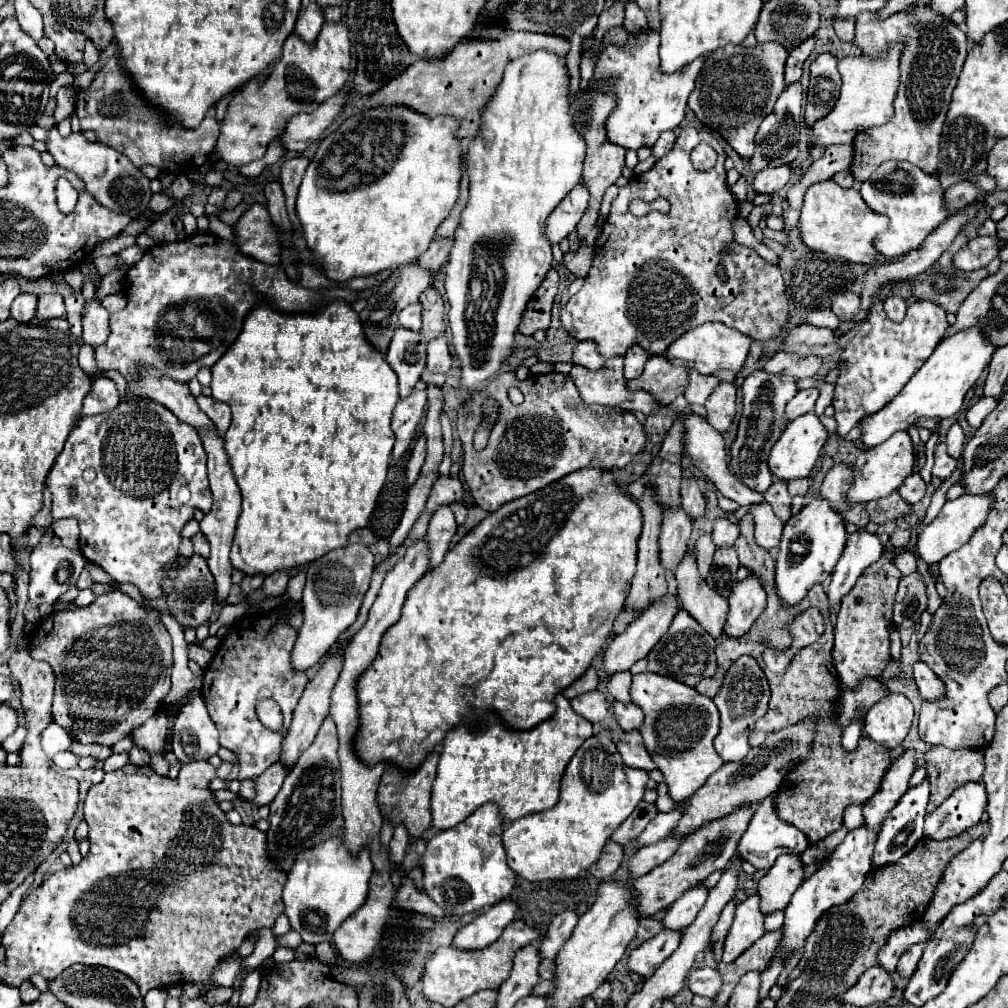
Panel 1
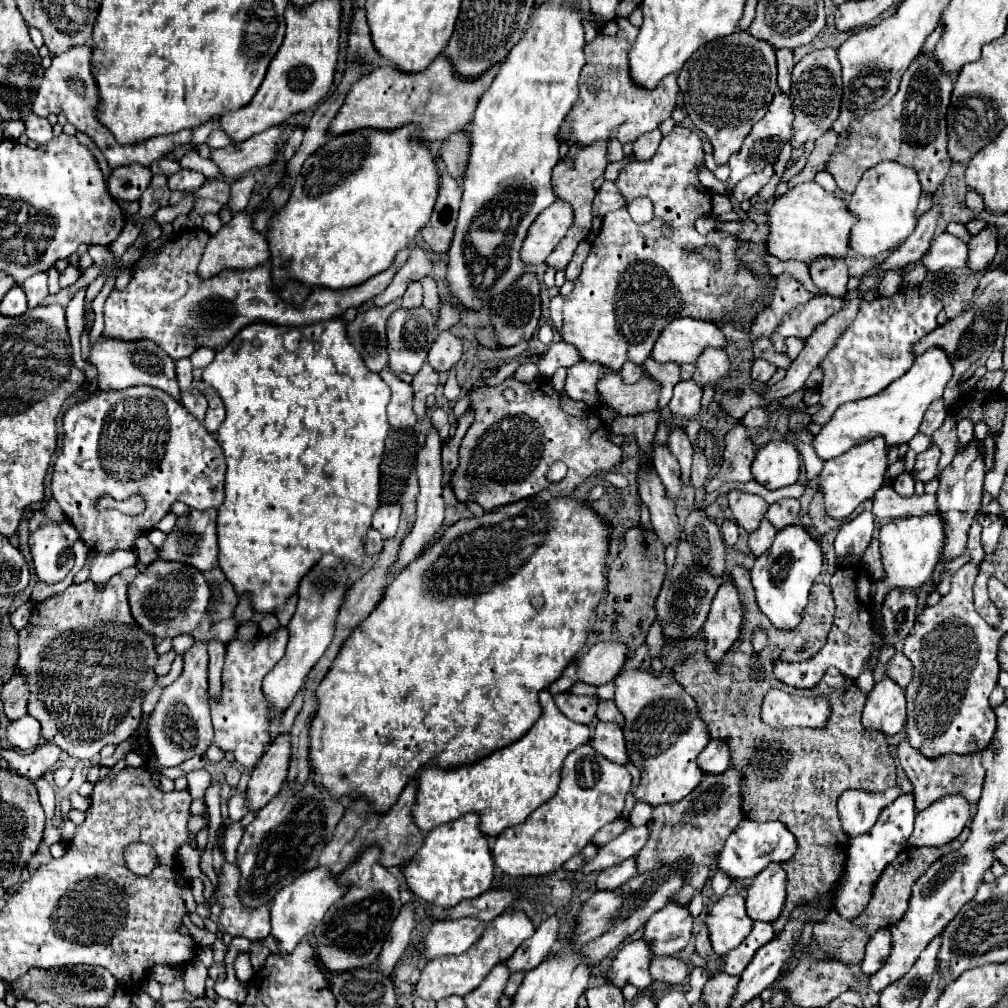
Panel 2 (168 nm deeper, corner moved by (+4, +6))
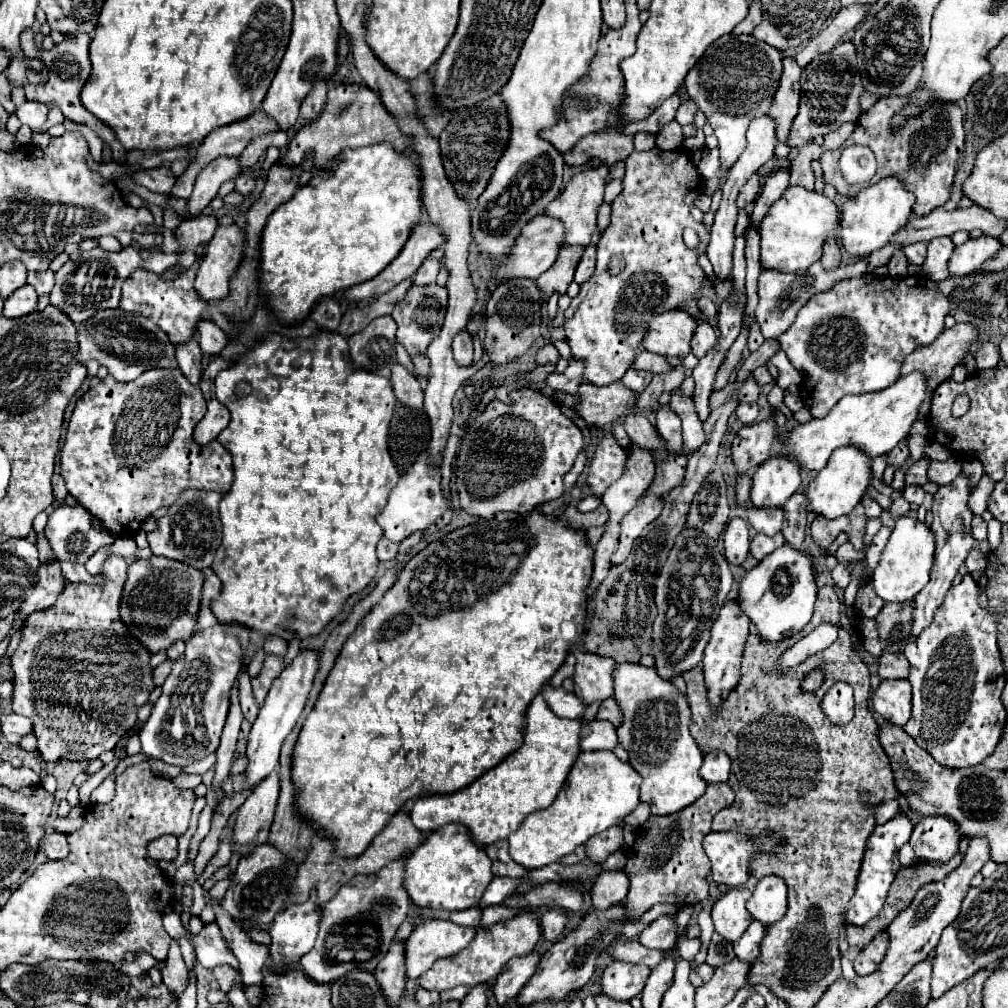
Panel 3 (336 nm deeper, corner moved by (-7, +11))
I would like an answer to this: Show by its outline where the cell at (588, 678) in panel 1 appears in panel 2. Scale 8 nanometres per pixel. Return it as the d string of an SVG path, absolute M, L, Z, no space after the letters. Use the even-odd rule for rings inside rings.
M568 664L564 668L562 676L548 686L548 692L550 694L560 694L560 692L566 692L572 684L576 684L576 664Z

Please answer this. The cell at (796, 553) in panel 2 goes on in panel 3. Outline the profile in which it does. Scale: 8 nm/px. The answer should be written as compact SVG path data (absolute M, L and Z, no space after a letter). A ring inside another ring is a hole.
M781 545L757 567L753 567L741 581L739 603L743 611L757 627L759 635L767 641L781 641L799 633L813 615L813 605L817 599L817 579L815 579L815 557L807 551L795 549L793 545Z

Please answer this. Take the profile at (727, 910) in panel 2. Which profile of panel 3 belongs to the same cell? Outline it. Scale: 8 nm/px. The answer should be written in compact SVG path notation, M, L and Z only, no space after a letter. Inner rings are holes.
M731 887L711 909L715 931L731 943L737 941L753 921L751 913L745 907L749 897L751 897L749 889Z

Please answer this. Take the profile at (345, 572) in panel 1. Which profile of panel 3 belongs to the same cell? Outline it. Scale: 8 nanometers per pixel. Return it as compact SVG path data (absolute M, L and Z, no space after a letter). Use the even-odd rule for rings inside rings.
M301 649L299 655L291 661L291 665L287 665L281 671L281 675L273 681L269 695L267 695L267 701L265 701L263 709L259 709L259 715L257 715L253 727L251 727L251 733L249 733L249 741L247 741L249 765L247 765L245 787L253 789L263 777L267 777L279 765L281 745L283 745L285 737L289 735L289 731L293 729L295 721L299 719L299 715L301 715L301 711L307 703L307 697L309 697L309 691L313 687L313 679L315 679L317 669L319 669L319 651Z

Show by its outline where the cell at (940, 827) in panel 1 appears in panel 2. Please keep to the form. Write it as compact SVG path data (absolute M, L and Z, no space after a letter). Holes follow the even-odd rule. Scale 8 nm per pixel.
M946 796L926 810L916 812L914 832L912 838L908 838L908 846L944 846L958 838L968 820L970 804L964 800L964 796Z

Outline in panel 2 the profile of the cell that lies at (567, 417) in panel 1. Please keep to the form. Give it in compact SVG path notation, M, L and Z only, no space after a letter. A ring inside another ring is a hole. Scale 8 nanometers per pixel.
M508 378L506 382L502 382L500 386L494 388L480 388L476 392L472 392L472 406L476 412L476 420L474 424L468 428L462 444L460 444L460 458L458 458L458 468L450 480L450 488L456 496L458 502L468 504L468 502L476 502L484 508L484 512L490 512L494 508L500 508L504 504L512 504L516 500L524 500L530 498L542 490L550 490L556 496L568 496L576 486L580 486L586 478L600 474L604 470L610 470L614 466L620 464L622 458L622 450L620 446L608 442L606 434L608 428L602 426L602 422L592 416L580 420L574 418L570 414L566 414L560 408L560 398L556 394L556 390L550 384L550 378L536 378L532 384L522 384L514 378ZM510 388L516 392L516 400L508 402L502 392ZM552 462L564 462L568 466L568 474L562 482L558 484L550 484L546 480L546 470Z

